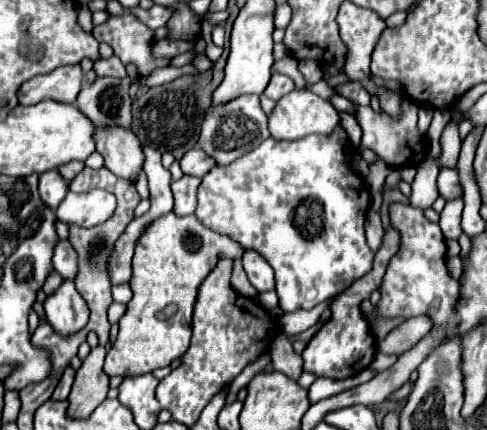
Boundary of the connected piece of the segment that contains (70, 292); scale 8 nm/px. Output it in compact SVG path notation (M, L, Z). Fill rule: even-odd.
M63 281L63 285L47 297L43 307L47 321L57 329L57 333L61 333L61 337L69 337L87 325L89 307L77 293L73 281Z

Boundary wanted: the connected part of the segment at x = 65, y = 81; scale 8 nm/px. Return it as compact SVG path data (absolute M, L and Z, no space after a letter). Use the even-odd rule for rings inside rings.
M79 65L57 67L47 75L37 75L25 83L17 91L19 105L35 105L43 99L53 99L59 103L75 103L81 91L83 71Z

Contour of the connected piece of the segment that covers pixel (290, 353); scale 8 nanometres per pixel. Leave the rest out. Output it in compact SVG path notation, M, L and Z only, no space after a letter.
M279 331L277 337L273 337L273 349L269 349L269 351L273 357L273 367L297 381L299 375L303 373L303 369L301 369L303 361L301 361L301 355L293 351L293 345L283 331Z

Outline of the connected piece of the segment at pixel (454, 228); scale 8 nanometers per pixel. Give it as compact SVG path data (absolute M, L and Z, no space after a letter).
M451 199L447 201L445 209L441 211L439 227L445 235L445 239L459 239L461 235L461 211L463 211L463 199Z

